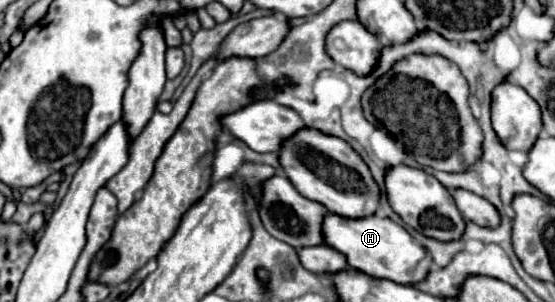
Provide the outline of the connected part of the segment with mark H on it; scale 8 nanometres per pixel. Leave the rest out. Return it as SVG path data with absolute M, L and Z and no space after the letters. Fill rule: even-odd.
M327 214L323 220L323 236L327 246L343 252L351 268L361 270L373 278L393 280L397 284L417 284L429 274L429 256L427 250L399 224L391 218L367 216L367 218L343 218L337 214Z

